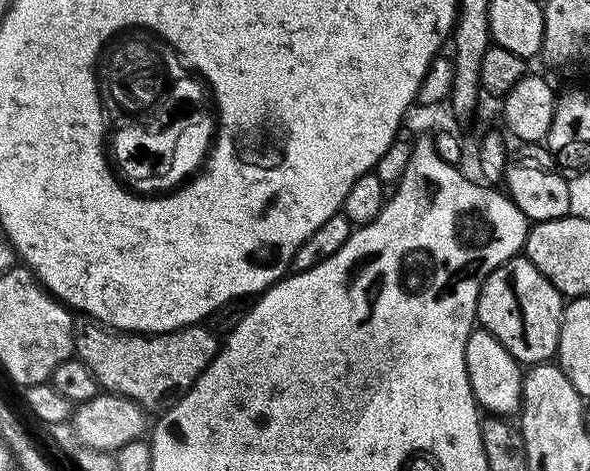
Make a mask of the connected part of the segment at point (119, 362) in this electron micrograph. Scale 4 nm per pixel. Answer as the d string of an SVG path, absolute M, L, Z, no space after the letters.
M81 316L73 324L73 348L102 391L130 398L152 412L156 406L174 406L192 388L217 354L219 338L205 324L166 334L127 334Z

